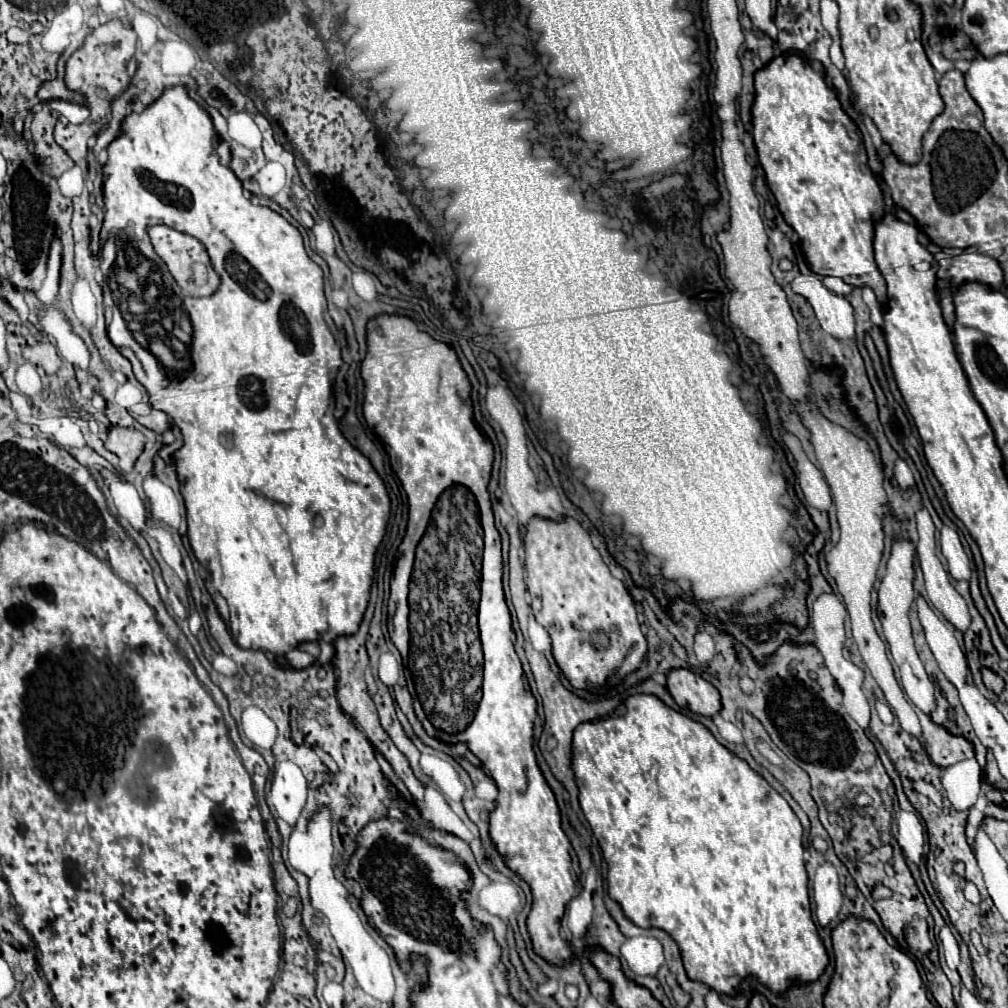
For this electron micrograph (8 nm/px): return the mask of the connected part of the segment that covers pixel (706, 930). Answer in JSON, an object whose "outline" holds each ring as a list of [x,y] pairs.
{"outline":[[[634,695],[626,699],[626,715],[614,719],[604,717],[598,721],[582,723],[574,731],[574,759],[572,769],[580,789],[580,807],[592,827],[594,837],[600,843],[602,855],[608,863],[608,895],[614,899],[624,915],[638,927],[658,927],[666,931],[678,945],[684,961],[686,975],[692,981],[704,983],[720,995],[736,995],[742,979],[756,977],[772,993],[784,993],[794,983],[814,983],[830,959],[826,947],[818,935],[818,929],[812,921],[810,901],[808,901],[808,875],[804,869],[804,847],[802,847],[802,825],[790,805],[758,775],[746,761],[738,759],[724,745],[720,745],[714,735],[698,721],[688,719],[686,715],[666,707],[654,695]]]}

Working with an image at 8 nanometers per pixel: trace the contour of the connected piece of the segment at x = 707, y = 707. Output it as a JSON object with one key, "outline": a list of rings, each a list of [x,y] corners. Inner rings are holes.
{"outline":[[[672,669],[668,673],[668,691],[678,707],[696,715],[714,717],[722,709],[718,689],[688,669]]]}

